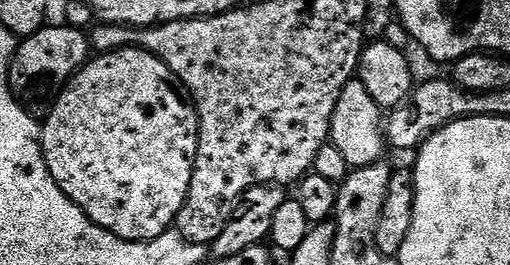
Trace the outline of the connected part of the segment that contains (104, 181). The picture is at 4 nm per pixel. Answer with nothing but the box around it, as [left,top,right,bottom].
[40,49,200,241]

